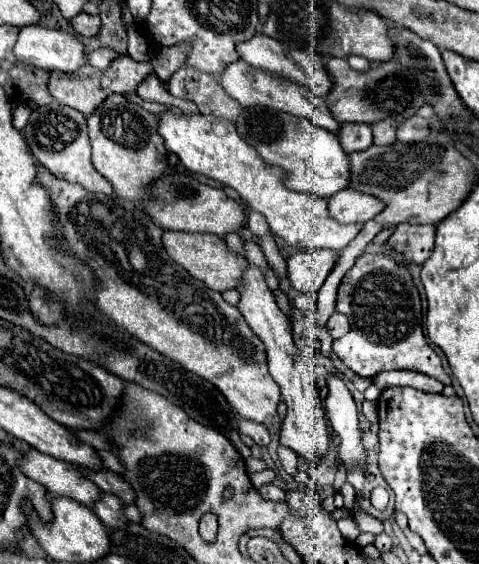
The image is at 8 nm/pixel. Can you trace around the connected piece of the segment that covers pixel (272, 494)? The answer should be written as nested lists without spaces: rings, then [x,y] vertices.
[[[262,485],[260,487],[260,495],[266,499],[266,501],[274,501],[274,503],[282,503],[286,499],[286,493],[282,489],[278,489],[276,485]]]

